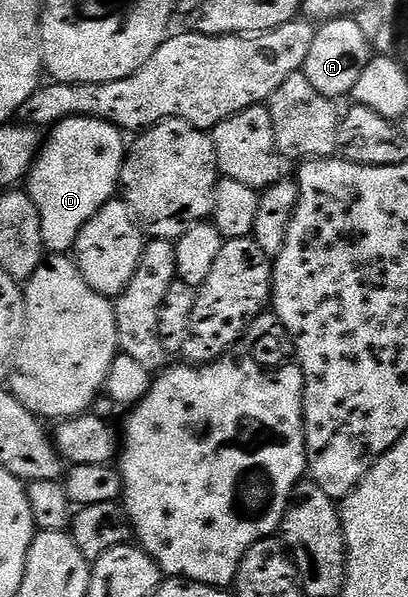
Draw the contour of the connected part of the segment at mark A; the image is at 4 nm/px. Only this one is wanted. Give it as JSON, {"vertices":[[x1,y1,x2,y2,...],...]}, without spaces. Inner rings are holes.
{"vertices":[[355,18,326,20,316,28,302,71,306,78,310,78,310,86,314,86,318,94,329,98,347,97,354,90,354,82,362,78,362,70,366,70,373,55,373,45,362,34]]}

